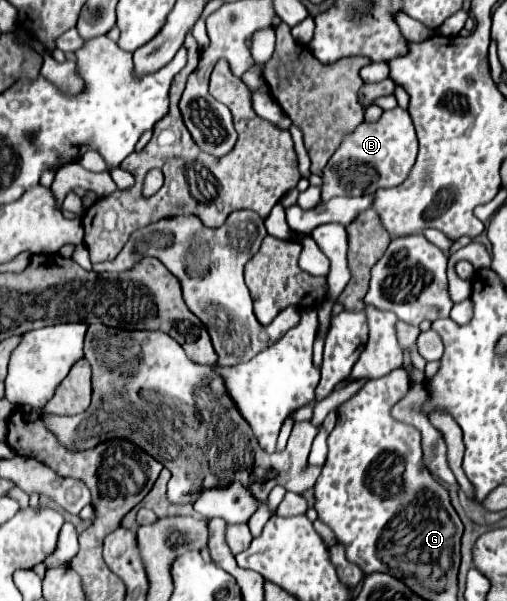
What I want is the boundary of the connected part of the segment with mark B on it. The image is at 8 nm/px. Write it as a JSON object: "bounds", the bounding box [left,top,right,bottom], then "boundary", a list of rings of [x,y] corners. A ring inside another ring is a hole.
{"bounds":[321,107,417,201],"boundary":[[[395,107],[385,111],[379,121],[363,121],[341,139],[341,145],[323,169],[321,201],[335,195],[371,195],[381,187],[395,187],[405,181],[417,157],[417,135],[409,111]]]}

